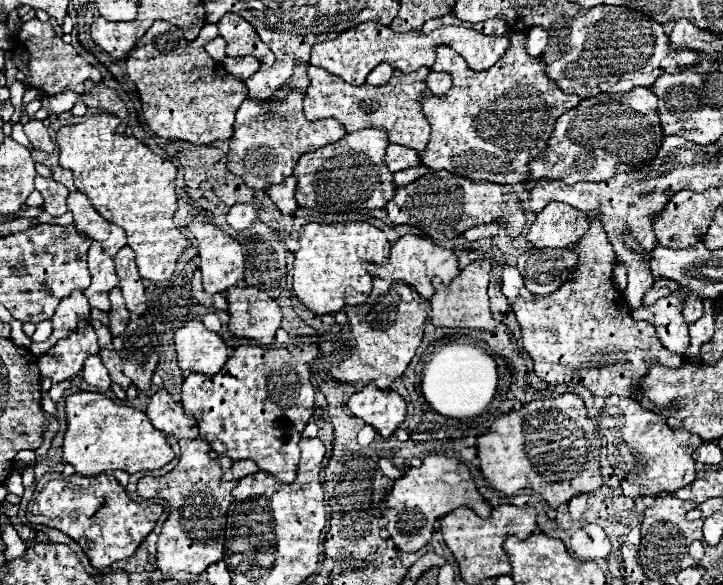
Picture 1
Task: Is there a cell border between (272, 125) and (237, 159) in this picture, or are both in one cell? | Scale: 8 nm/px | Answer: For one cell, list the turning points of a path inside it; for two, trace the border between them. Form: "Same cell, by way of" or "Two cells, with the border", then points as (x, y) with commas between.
Same cell, by way of (267, 138), (240, 148)

